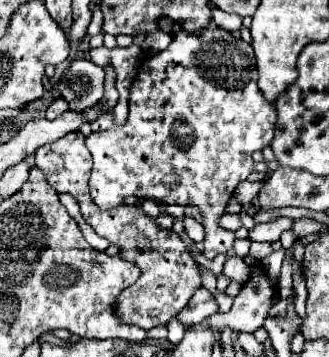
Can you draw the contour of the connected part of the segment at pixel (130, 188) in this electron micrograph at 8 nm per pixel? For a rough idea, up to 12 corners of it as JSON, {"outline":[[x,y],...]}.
{"outline":[[178,31],[122,125],[90,133],[90,195],[196,205],[204,255],[270,145],[250,43]]}

